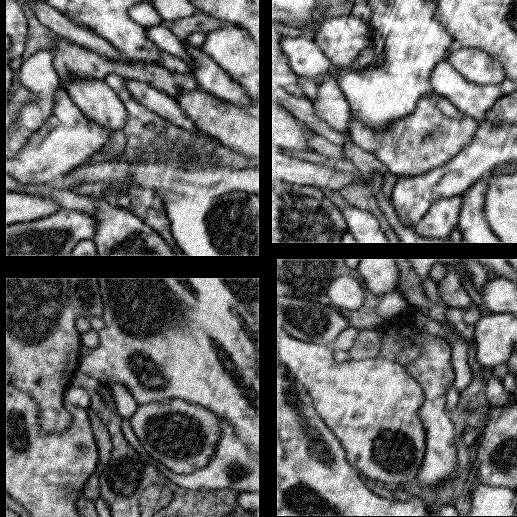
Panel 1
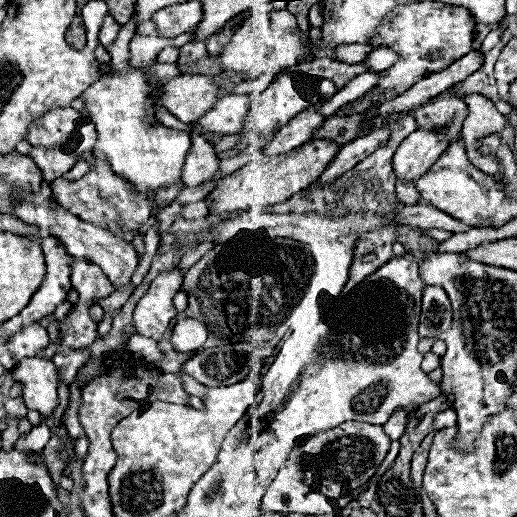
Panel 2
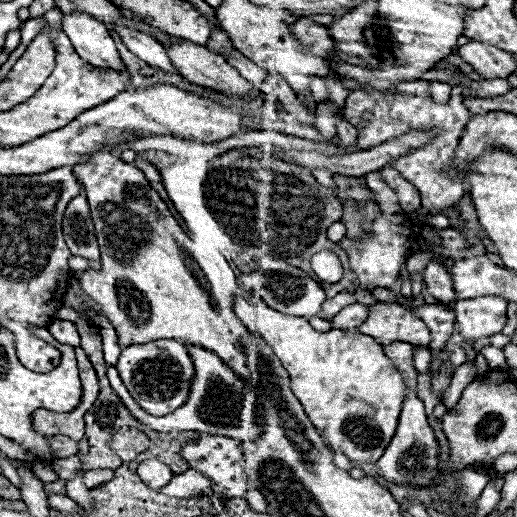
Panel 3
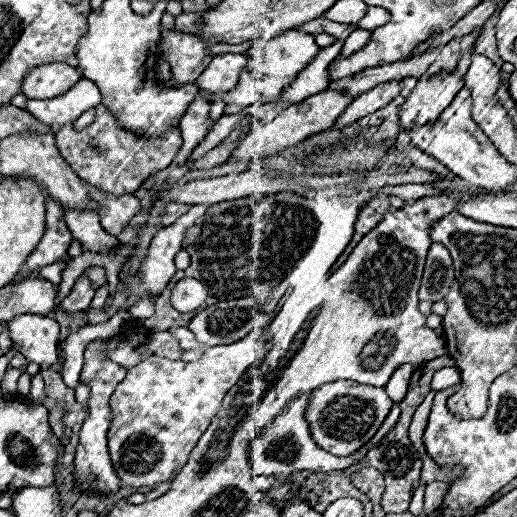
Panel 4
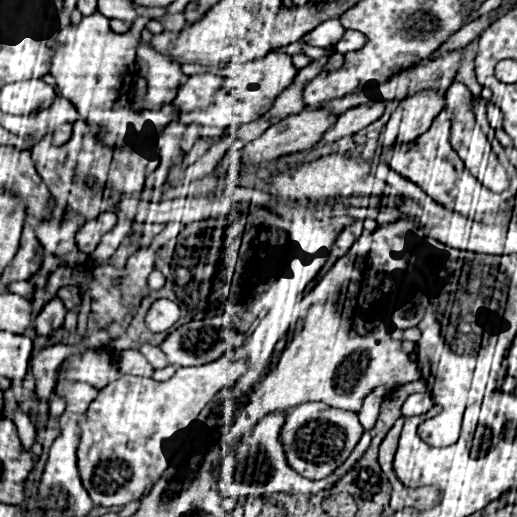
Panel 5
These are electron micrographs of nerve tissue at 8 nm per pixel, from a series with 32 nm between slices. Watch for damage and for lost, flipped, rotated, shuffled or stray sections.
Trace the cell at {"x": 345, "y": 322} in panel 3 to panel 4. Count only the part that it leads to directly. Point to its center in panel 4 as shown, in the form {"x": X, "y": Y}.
{"x": 161, "y": 345}

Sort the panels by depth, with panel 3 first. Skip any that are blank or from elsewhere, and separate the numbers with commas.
3, 5, 4, 1, 2

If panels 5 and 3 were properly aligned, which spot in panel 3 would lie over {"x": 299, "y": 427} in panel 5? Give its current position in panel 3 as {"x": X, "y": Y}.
{"x": 179, "y": 365}

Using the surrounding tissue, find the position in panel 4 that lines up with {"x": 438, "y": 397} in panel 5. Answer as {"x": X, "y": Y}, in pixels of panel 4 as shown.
{"x": 466, "y": 372}

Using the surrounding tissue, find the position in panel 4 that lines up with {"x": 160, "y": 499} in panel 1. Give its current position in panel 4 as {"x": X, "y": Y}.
{"x": 362, "y": 480}

